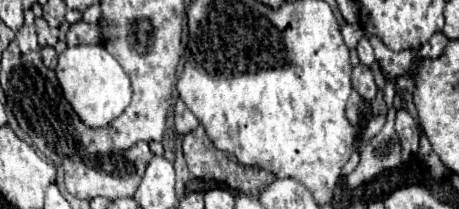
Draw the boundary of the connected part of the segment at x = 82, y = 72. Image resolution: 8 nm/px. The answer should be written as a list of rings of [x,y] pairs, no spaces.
[[[80,44],[66,48],[58,58],[56,76],[64,98],[88,128],[108,126],[130,104],[132,84],[128,80],[128,74],[102,44]]]

